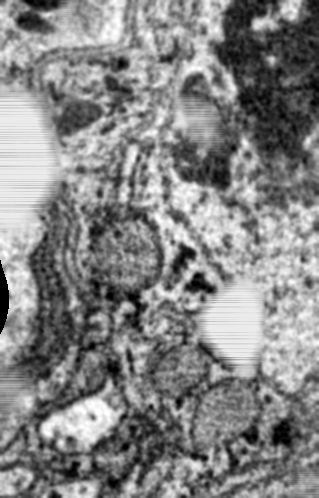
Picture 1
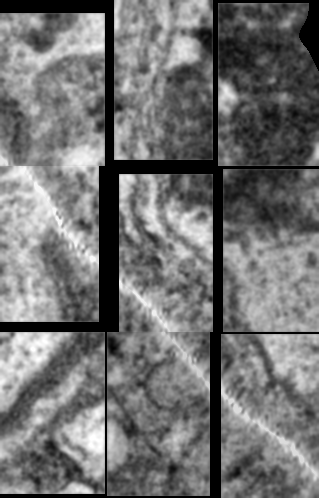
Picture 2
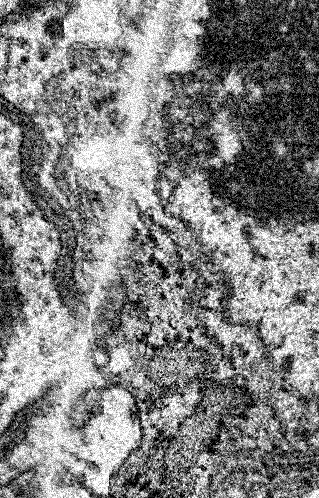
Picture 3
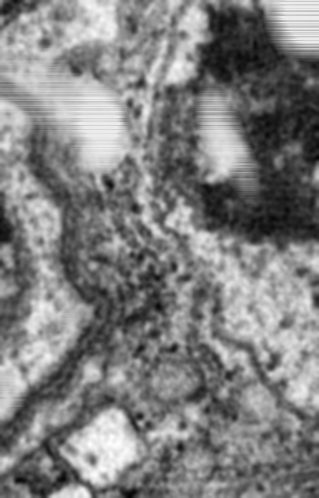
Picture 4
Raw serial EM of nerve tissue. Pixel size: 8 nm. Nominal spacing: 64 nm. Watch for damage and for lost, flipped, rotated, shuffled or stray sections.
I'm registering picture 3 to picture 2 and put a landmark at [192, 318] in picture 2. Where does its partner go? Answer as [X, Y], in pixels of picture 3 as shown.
[185, 306]

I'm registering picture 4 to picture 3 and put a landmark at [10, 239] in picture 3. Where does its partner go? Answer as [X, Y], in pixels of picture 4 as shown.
[12, 219]

